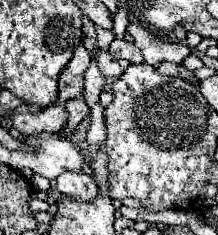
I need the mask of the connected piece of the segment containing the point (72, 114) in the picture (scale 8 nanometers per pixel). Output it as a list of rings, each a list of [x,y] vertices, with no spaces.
[[[82,98],[66,102],[66,110],[68,110],[68,126],[66,126],[64,130],[72,130],[72,128],[76,128],[76,126],[88,116],[88,112],[90,112],[90,108],[86,106],[86,102],[84,102]]]

